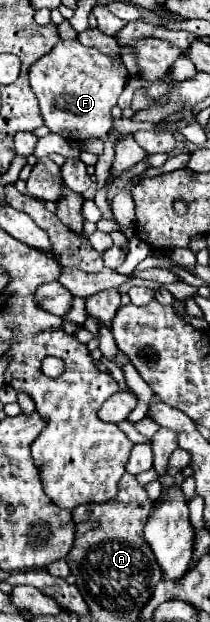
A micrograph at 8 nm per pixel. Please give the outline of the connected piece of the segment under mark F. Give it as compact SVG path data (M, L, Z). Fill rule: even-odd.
M61 40L45 58L39 58L39 62L35 62L29 68L29 82L39 100L45 126L51 132L57 132L59 136L63 136L65 140L83 142L87 138L105 136L111 130L111 108L117 104L117 98L127 84L127 70L121 60L115 62L109 56L101 54L97 48L87 48L79 40L73 40L73 42Z

